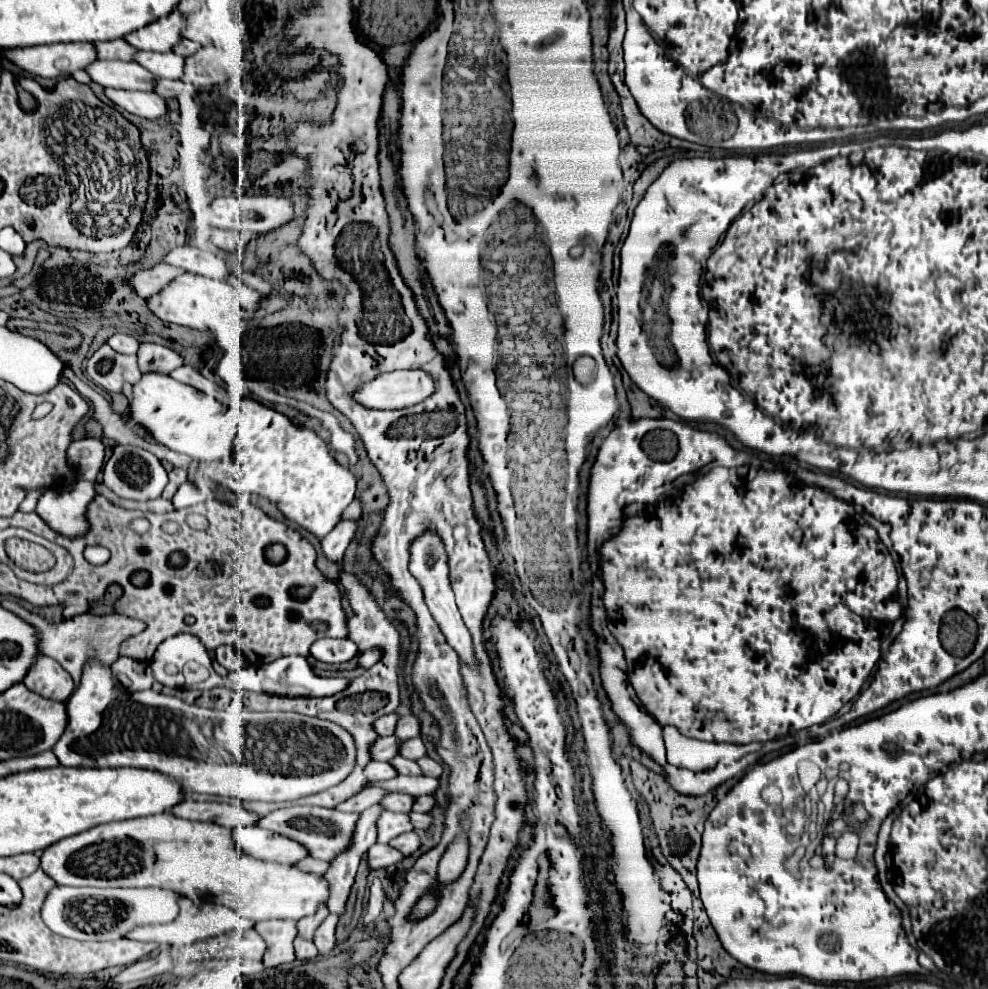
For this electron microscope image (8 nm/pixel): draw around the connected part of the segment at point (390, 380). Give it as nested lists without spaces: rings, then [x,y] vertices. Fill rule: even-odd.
[[[395,370],[363,382],[353,394],[355,402],[371,410],[395,410],[423,402],[433,394],[433,380],[421,370]]]

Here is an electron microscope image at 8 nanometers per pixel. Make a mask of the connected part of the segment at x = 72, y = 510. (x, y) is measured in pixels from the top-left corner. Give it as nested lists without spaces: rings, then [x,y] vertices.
[[[71,484],[59,490],[47,490],[37,502],[37,514],[59,534],[77,538],[87,528],[83,518],[85,506],[93,500],[95,492],[89,484]]]

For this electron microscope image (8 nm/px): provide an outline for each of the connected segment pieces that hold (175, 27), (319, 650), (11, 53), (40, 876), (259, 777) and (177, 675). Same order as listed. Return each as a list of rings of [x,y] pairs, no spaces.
[[[171,12],[167,14],[167,18],[159,18],[159,22],[151,22],[151,26],[135,30],[135,34],[127,34],[125,42],[135,46],[137,50],[169,52],[179,42],[183,26],[185,26],[183,14]]]
[[[323,638],[311,646],[311,656],[327,664],[339,664],[357,656],[357,648],[353,642],[349,642],[349,638],[343,638],[343,640]]]
[[[89,42],[75,44],[43,44],[29,48],[1,50],[1,56],[19,66],[27,74],[41,78],[57,78],[73,74],[97,60],[95,46]]]
[[[39,868],[37,872],[33,872],[31,876],[19,880],[19,886],[23,890],[23,900],[19,902],[21,906],[33,906],[33,908],[41,908],[47,890],[51,890],[55,886],[55,880],[47,878],[47,874]]]
[[[95,660],[87,662],[81,684],[67,702],[67,714],[69,714],[67,730],[53,746],[53,754],[63,766],[157,770],[173,778],[185,792],[231,796],[243,802],[247,800],[287,802],[287,800],[297,800],[303,796],[317,794],[319,790],[327,790],[339,784],[345,776],[349,776],[355,762],[353,738],[333,722],[309,718],[297,712],[241,712],[241,714],[249,714],[249,738],[253,740],[253,746],[247,746],[243,756],[245,762],[229,764],[217,754],[211,742],[207,740],[197,742],[197,738],[193,738],[187,732],[185,718],[193,718],[197,714],[197,708],[181,702],[175,696],[167,696],[153,690],[145,690],[137,694],[123,692],[119,686],[115,686],[115,678],[109,666],[103,666]]]
[[[177,634],[159,644],[151,664],[155,680],[169,688],[185,688],[185,678],[181,670],[189,660],[197,660],[199,664],[209,668],[209,678],[195,684],[195,688],[213,688],[211,658],[199,638],[193,634]]]

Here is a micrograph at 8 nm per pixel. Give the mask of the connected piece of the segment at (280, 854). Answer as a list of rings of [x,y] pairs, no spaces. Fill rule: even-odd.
[[[239,826],[233,830],[235,848],[251,858],[259,858],[265,862],[279,862],[279,864],[293,864],[307,856],[307,850],[279,834],[269,830],[261,830],[257,826]]]

